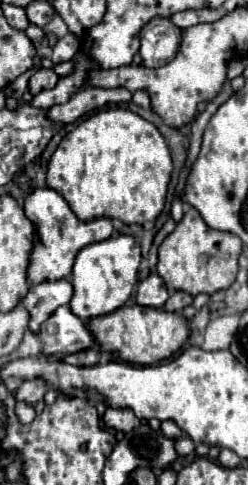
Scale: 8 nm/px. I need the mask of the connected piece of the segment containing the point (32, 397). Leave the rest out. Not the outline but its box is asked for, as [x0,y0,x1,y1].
[16,379,48,405]

